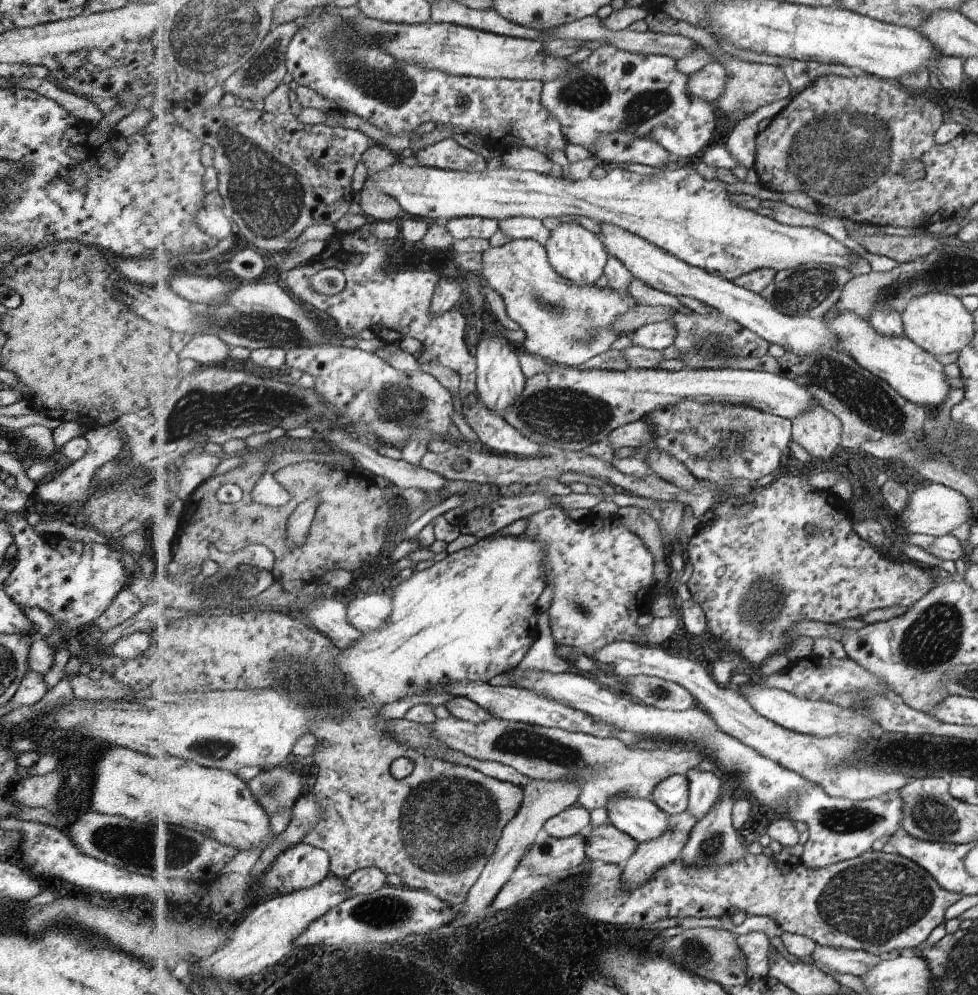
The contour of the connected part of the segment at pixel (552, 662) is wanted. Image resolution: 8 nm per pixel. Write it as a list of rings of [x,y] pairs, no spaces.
[[[541,612],[538,618],[539,635],[530,652],[517,667],[519,672],[525,671],[551,671],[552,673],[564,673],[573,670],[571,662],[561,658],[557,653],[556,638],[552,633],[550,614]]]

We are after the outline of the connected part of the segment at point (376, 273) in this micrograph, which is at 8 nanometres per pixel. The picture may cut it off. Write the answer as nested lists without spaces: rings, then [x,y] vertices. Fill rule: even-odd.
[[[366,219],[355,231],[337,232],[328,240],[325,249],[314,258],[301,263],[283,275],[283,283],[300,302],[311,304],[314,308],[326,312],[333,318],[344,337],[357,336],[365,328],[373,331],[386,345],[403,338],[416,338],[422,344],[417,355],[420,364],[427,362],[447,366],[459,374],[459,397],[463,406],[476,401],[478,362],[467,348],[465,330],[467,318],[457,305],[446,313],[432,315],[432,298],[440,283],[440,278],[431,271],[399,270],[392,267],[391,250],[395,239],[382,240],[373,236],[371,230],[375,221]],[[339,267],[348,280],[347,286],[336,295],[327,296],[318,293],[312,285],[312,279],[323,269]]]

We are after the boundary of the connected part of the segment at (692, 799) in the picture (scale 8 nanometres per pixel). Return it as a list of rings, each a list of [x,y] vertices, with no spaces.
[[[691,769],[687,776],[691,785],[688,808],[701,820],[720,799],[724,782],[713,772],[698,769]]]

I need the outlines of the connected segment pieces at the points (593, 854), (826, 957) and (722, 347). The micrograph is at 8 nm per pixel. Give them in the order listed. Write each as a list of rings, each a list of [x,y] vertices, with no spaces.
[[[613,823],[589,827],[585,832],[589,860],[618,865],[627,864],[639,846],[630,834],[621,832]]]
[[[819,946],[811,955],[819,965],[826,965],[839,973],[866,976],[885,956],[871,954],[863,949]]]
[[[673,311],[672,320],[678,326],[676,348],[682,354],[679,358],[693,369],[728,368],[726,362],[731,357],[764,357],[771,348],[771,343],[760,334],[745,328],[740,322],[729,319],[724,314],[709,313],[702,315],[692,312],[686,316],[683,312]]]

